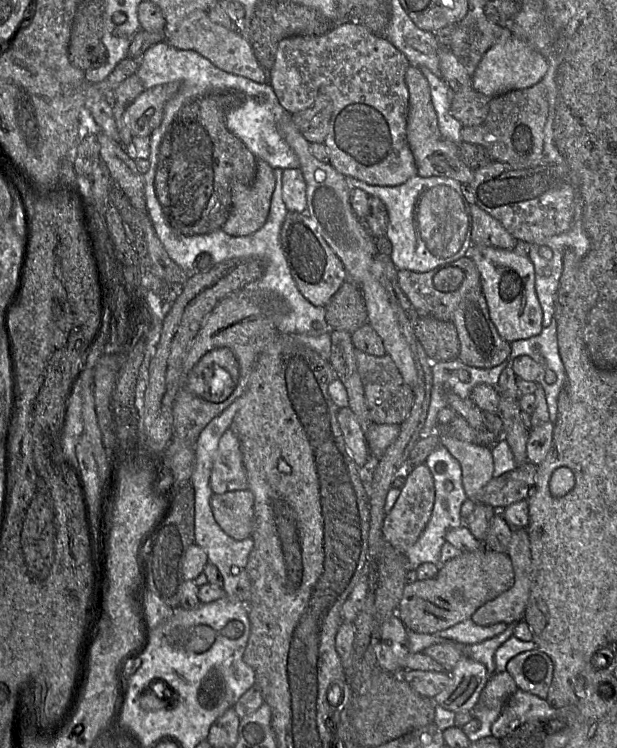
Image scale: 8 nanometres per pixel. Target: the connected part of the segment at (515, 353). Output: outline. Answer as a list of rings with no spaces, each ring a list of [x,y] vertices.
[[[553,318],[550,325],[543,328],[538,335],[514,341],[510,345],[511,360],[527,355],[539,364],[540,373],[537,382],[544,391],[549,421],[554,423],[557,418],[558,396],[566,383],[565,368],[559,354],[555,319]]]

